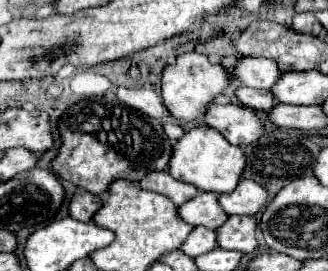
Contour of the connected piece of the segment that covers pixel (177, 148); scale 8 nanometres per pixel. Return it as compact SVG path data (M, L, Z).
M194 127L186 131L172 147L172 157L168 163L168 173L174 179L194 185L198 191L212 191L216 195L230 193L244 169L244 153L240 147L230 145L216 129L210 127Z

